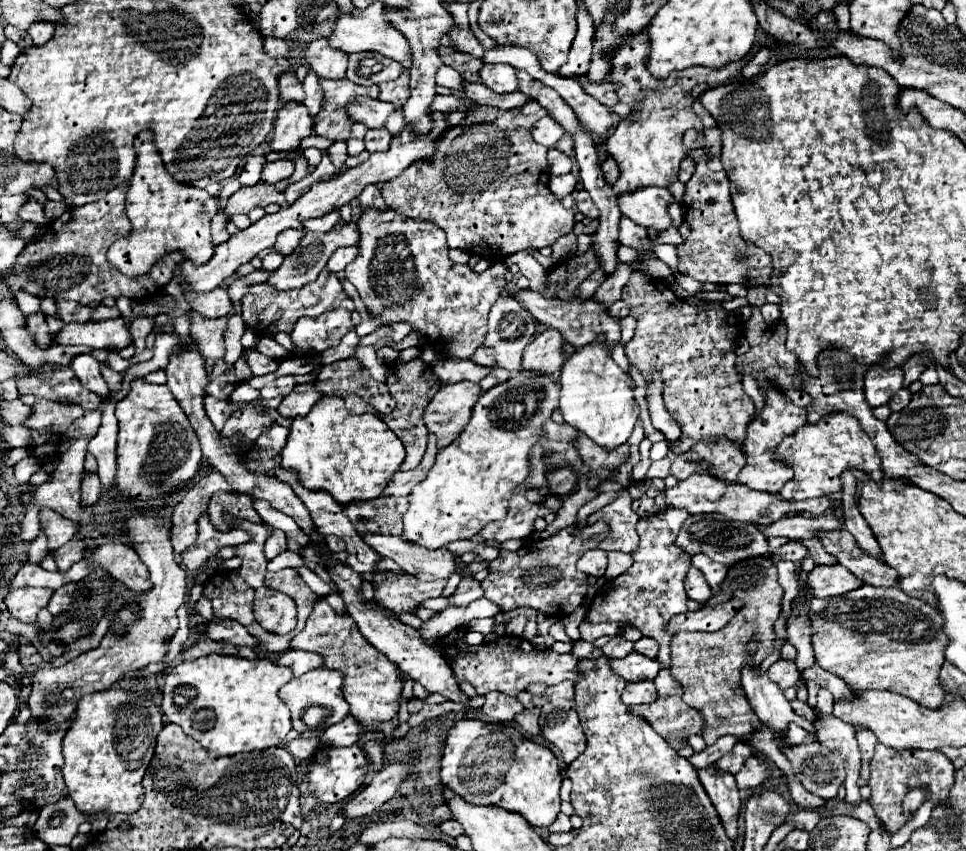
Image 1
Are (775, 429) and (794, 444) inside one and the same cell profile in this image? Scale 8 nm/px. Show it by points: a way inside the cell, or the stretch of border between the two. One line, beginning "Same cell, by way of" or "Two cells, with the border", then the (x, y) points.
Two cells, with the border (779, 493), (784, 484), (793, 478), (794, 471), (787, 467), (786, 464), (774, 460), (775, 449), (785, 437), (793, 435), (797, 429), (808, 423)

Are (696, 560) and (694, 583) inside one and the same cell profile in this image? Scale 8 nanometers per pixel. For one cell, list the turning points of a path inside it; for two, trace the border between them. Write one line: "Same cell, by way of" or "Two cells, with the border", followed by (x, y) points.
Two cells, with the border (690, 566), (696, 567), (696, 570), (703, 573), (708, 586), (711, 586), (711, 589), (715, 592)

